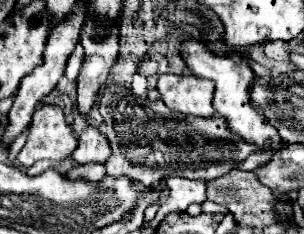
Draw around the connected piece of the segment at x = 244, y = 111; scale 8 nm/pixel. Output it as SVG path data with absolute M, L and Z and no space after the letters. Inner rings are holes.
M190 38L190 40L184 42L182 56L184 56L184 60L186 60L186 64L188 64L188 68L192 70L194 76L208 78L208 80L212 80L216 84L212 104L214 104L214 110L220 116L226 118L226 126L228 126L230 132L240 136L244 142L256 146L258 152L278 154L282 150L282 140L278 136L278 130L266 120L262 108L254 106L252 100L250 100L250 88L252 88L252 82L254 82L254 72L252 72L252 68L250 68L246 58L234 60L230 56L214 54L198 38Z

